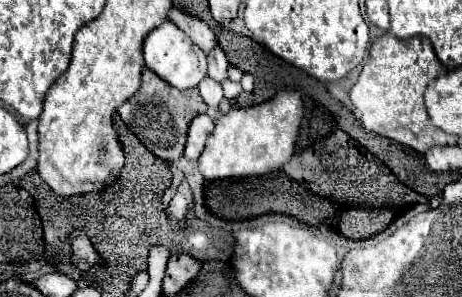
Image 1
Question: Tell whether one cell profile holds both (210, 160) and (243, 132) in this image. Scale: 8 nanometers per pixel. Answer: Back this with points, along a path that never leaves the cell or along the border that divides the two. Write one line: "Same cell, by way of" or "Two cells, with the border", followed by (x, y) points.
Same cell, by way of (218, 149), (236, 156)

